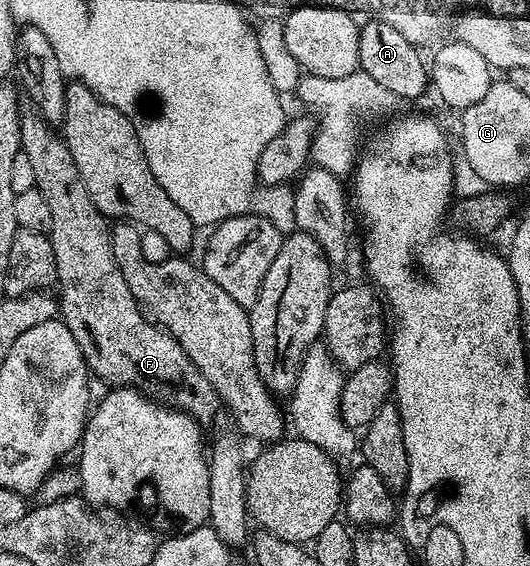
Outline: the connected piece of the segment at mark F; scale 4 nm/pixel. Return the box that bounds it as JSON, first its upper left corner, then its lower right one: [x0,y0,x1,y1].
[20,109,220,425]

